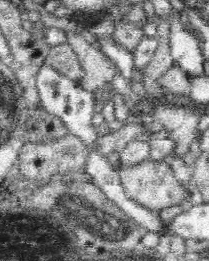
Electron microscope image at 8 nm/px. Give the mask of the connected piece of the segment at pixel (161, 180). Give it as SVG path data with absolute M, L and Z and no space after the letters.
M145 158L140 163L121 168L125 194L147 208L167 208L181 205L191 196L174 176L171 166L162 161Z

